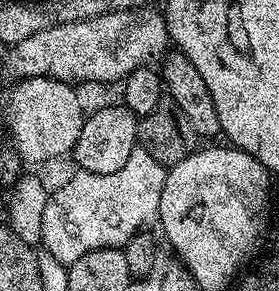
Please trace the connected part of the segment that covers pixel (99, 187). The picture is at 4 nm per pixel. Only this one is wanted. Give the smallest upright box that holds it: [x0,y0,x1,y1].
[42,148,166,265]

